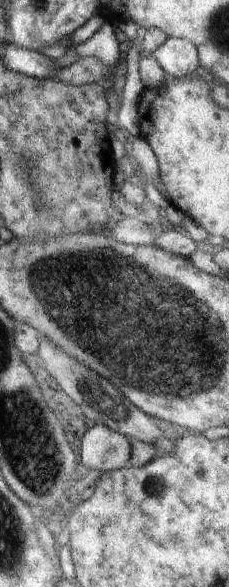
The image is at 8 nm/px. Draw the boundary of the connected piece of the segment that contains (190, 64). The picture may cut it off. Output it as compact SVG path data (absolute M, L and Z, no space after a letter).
M168 36L152 55L168 76L186 78L200 73L198 52L189 39Z

